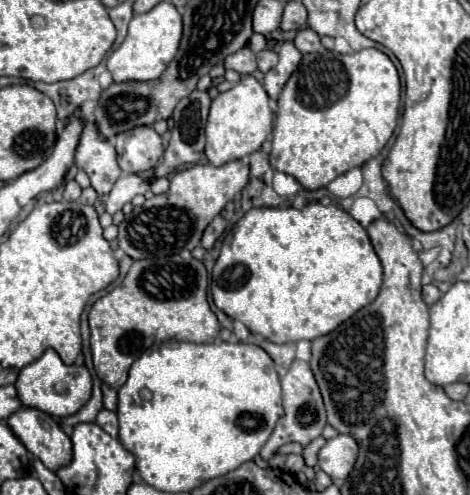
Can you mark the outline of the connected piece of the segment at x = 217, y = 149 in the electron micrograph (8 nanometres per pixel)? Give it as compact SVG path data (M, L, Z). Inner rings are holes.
M242 76L238 84L212 100L206 124L206 158L214 166L224 166L250 156L252 152L260 150L262 142L272 132L272 122L274 114L270 110L270 98L266 90L254 76Z

